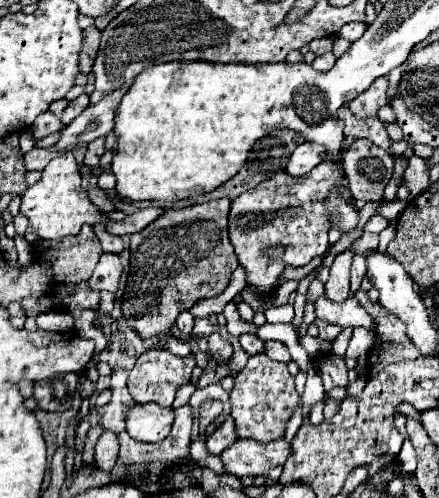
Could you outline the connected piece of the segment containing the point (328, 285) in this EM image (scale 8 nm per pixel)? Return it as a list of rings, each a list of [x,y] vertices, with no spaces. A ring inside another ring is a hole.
[[[346,249],[344,253],[340,253],[332,267],[330,267],[330,277],[324,283],[324,297],[336,303],[342,303],[344,299],[350,297],[350,259],[352,259],[352,251]]]

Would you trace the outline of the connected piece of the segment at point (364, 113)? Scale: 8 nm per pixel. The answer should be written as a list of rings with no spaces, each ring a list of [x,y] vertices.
[[[378,77],[372,87],[368,87],[362,95],[358,95],[348,107],[350,111],[358,117],[358,119],[364,119],[364,117],[370,117],[370,115],[376,115],[378,107],[386,105],[388,99],[386,99],[386,87],[388,87],[388,77]]]

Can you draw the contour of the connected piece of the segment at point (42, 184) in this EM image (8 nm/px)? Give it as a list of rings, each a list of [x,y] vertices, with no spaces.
[[[70,151],[66,155],[62,153],[56,159],[52,159],[44,167],[40,181],[26,189],[26,193],[22,195],[20,213],[28,217],[28,227],[34,229],[40,239],[50,239],[50,241],[58,241],[68,235],[78,235],[84,223],[94,225],[100,221],[102,215],[96,209],[96,205],[88,199],[86,191],[80,189],[80,171]]]

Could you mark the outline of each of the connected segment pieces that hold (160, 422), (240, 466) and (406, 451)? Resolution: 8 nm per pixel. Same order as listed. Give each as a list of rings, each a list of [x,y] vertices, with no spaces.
[[[136,403],[126,409],[124,419],[132,439],[154,443],[170,433],[174,417],[172,417],[172,409],[164,409],[156,403],[144,403],[144,405]]]
[[[238,439],[220,455],[224,471],[236,477],[264,475],[274,481],[280,479],[284,459],[288,457],[290,443],[284,439],[272,443],[258,443],[254,439]]]
[[[408,439],[404,441],[402,451],[398,455],[398,465],[400,465],[400,471],[408,473],[408,475],[412,475],[412,471],[416,469],[416,453],[414,453],[414,447]]]

